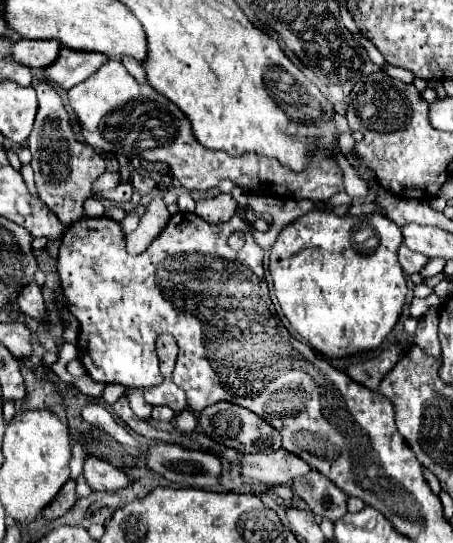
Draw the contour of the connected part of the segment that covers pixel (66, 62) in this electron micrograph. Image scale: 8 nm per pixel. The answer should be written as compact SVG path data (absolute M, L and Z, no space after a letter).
M61 48L55 62L41 70L41 78L45 82L49 82L53 88L69 90L71 86L83 82L93 72L97 72L97 68L105 60L107 60L107 56L103 56L103 54Z

